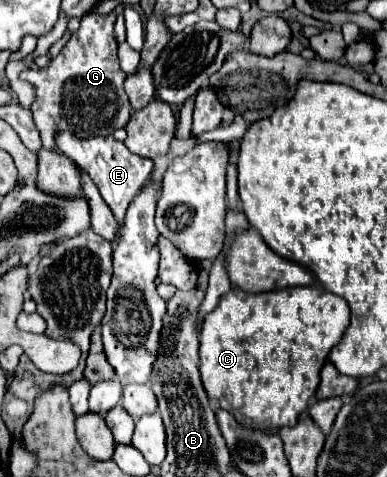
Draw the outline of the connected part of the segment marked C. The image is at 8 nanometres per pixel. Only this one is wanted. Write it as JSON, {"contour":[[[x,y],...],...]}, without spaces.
{"contour":[[[320,284],[282,288],[270,292],[242,292],[232,288],[214,312],[210,312],[200,330],[200,374],[208,398],[228,410],[236,422],[250,430],[282,428],[298,424],[298,416],[308,408],[320,384],[320,370],[332,346],[336,346],[348,326],[350,308],[346,300],[326,292]]]}

